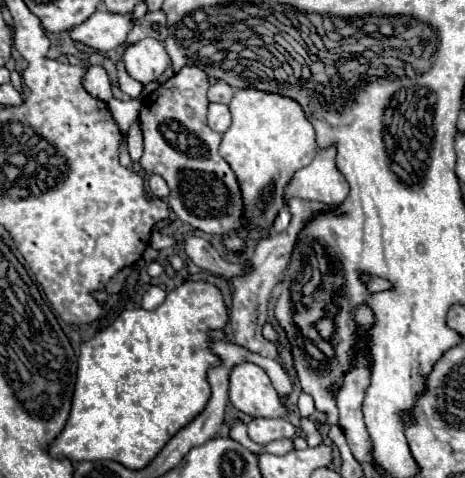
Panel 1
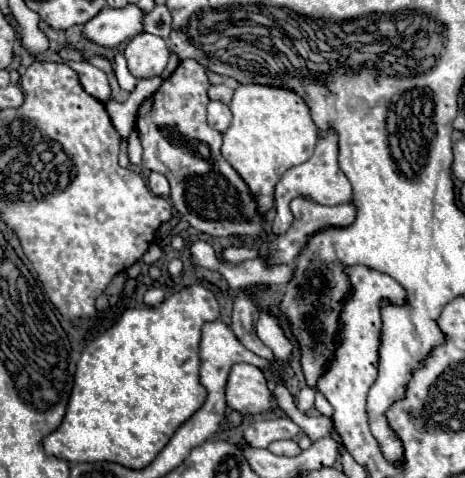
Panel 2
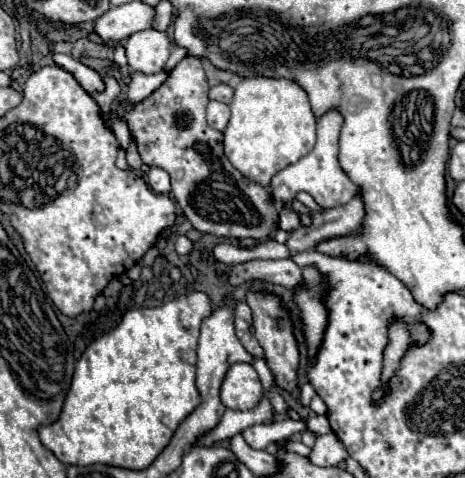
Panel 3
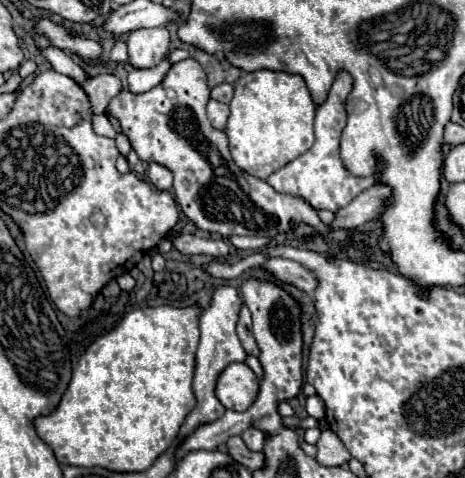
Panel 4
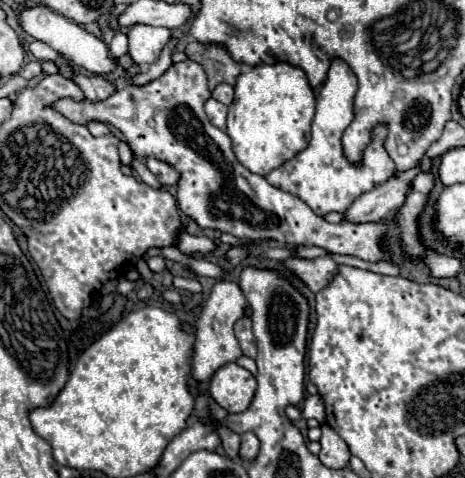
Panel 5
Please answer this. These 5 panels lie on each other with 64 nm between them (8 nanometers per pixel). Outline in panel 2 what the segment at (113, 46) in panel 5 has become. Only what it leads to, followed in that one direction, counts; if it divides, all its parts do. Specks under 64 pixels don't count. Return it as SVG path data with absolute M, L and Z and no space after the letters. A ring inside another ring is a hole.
M118 52L118 54L116 54L114 64L116 64L116 70L114 70L114 72L116 72L116 78L118 78L120 88L124 88L124 90L132 92L132 90L134 90L134 86L136 86L136 78L128 72L128 66L126 66L126 60L124 60L124 54L122 54L122 52Z

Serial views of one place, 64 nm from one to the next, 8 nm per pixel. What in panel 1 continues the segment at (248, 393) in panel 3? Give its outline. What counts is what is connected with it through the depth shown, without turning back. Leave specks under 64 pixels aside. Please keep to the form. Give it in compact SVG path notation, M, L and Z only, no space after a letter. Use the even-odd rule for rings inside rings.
M238 364L230 372L228 396L234 408L250 416L278 418L286 412L286 404L278 398L266 372L256 364Z

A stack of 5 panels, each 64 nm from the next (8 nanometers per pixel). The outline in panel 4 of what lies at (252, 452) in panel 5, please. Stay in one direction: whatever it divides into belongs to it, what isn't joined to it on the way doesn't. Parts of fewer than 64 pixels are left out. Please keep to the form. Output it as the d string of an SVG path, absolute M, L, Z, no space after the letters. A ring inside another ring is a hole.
M248 428L248 430L242 434L244 444L246 444L252 452L260 452L260 450L262 450L264 438L266 438L266 434L260 432L260 430L256 430L256 428Z

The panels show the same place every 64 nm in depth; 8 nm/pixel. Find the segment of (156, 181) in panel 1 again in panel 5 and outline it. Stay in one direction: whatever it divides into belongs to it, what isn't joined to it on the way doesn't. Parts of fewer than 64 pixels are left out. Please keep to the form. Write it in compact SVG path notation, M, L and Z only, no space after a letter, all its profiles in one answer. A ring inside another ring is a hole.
M148 156L148 158L146 158L146 166L148 166L148 170L150 170L164 186L168 186L168 188L174 188L174 186L178 184L178 180L180 180L180 174L178 174L170 164L166 164L166 162L162 162L162 160L156 160L156 158Z

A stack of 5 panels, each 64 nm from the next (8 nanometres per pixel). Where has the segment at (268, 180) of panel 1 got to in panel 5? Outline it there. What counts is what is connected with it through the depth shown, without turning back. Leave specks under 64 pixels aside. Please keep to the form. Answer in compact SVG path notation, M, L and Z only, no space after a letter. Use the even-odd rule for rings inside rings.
M278 60L274 64L258 64L252 66L248 72L238 76L236 82L234 102L230 104L228 112L228 136L232 138L232 148L238 162L254 174L266 176L270 170L278 168L300 150L304 150L310 142L310 122L314 118L314 88L308 82L306 72L288 64L286 60Z

